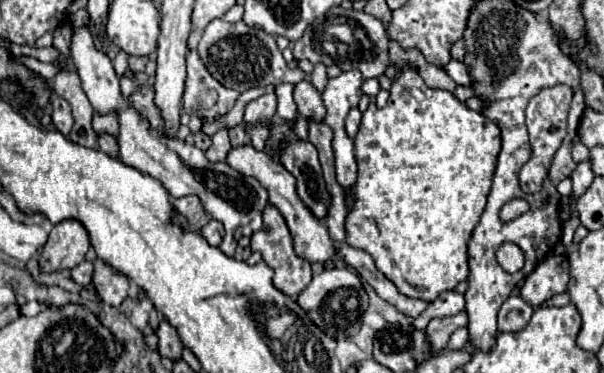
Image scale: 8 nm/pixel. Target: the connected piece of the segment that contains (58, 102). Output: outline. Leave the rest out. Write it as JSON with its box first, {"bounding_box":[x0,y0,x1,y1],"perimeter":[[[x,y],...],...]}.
{"bounding_box":[52,96,74,136],"perimeter":[[[56,96],[52,100],[52,122],[56,126],[58,132],[62,132],[64,136],[70,134],[72,126],[74,126],[74,118],[72,118],[72,112],[70,112],[70,104],[66,98],[60,98]]]}

